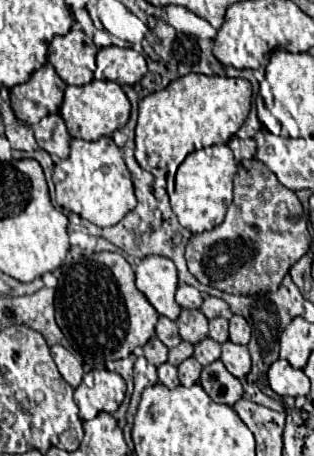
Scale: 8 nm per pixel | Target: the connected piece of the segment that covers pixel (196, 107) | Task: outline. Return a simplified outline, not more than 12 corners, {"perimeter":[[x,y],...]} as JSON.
{"perimeter":[[179,77],[139,103],[135,157],[167,177],[247,119],[247,79]]}

